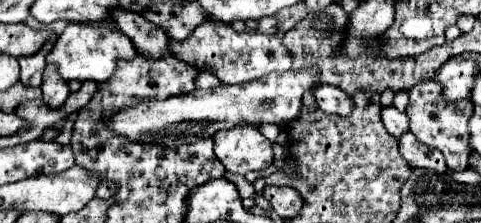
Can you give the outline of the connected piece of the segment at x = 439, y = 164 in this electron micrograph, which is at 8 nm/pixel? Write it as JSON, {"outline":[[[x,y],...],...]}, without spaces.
{"outline":[[[405,133],[399,139],[399,153],[411,167],[423,167],[423,169],[429,169],[435,173],[446,173],[447,171],[443,154],[437,149],[436,151],[429,149],[423,143],[415,141],[415,137],[411,137],[411,133]]]}

